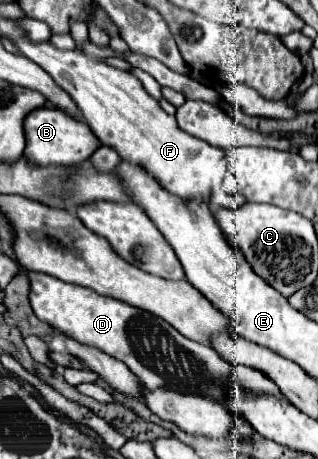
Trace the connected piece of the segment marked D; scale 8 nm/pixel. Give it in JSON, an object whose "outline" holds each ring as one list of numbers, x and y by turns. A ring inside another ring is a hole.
{"outline":[[30,272,30,304,38,320,46,322,54,330,64,332,76,342,94,346,104,354,128,364,128,368,140,376,146,388,200,392,200,396,208,396,224,404,228,392,232,392,232,386,240,386,256,394,272,394,278,400,284,400,276,384,272,384,272,380,268,380,268,376,262,372,256,372,256,368,228,364,228,360,220,360,220,356,216,356,212,346,188,340,166,320,160,320,154,314,120,300,102,296,90,288,62,282,44,272]]}

